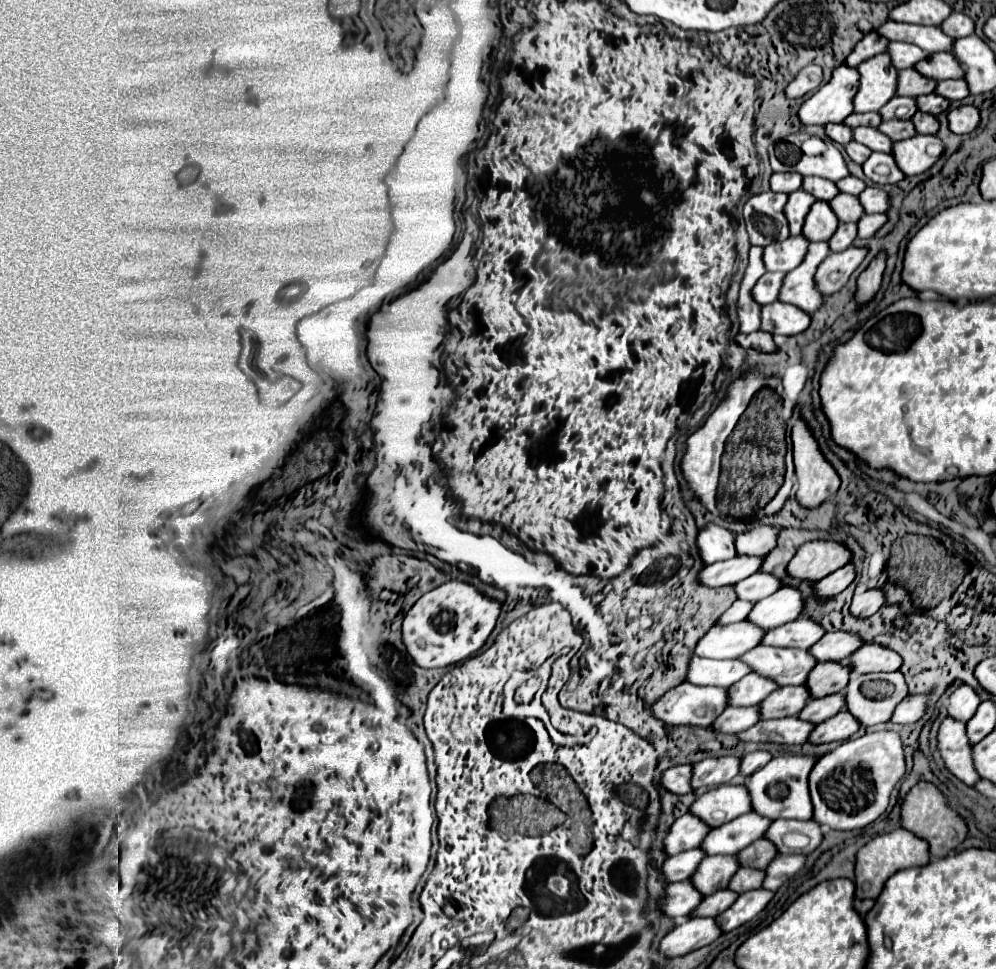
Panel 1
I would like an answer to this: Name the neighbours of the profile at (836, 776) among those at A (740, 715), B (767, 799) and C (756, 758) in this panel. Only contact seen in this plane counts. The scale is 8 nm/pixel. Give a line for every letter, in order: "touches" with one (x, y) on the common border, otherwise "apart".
A: apart
B: touches (810, 788)
C: apart

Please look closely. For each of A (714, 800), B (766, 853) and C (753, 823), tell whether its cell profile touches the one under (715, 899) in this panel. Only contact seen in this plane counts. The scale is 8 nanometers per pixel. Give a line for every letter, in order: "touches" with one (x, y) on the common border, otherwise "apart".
A: apart
B: apart
C: apart

